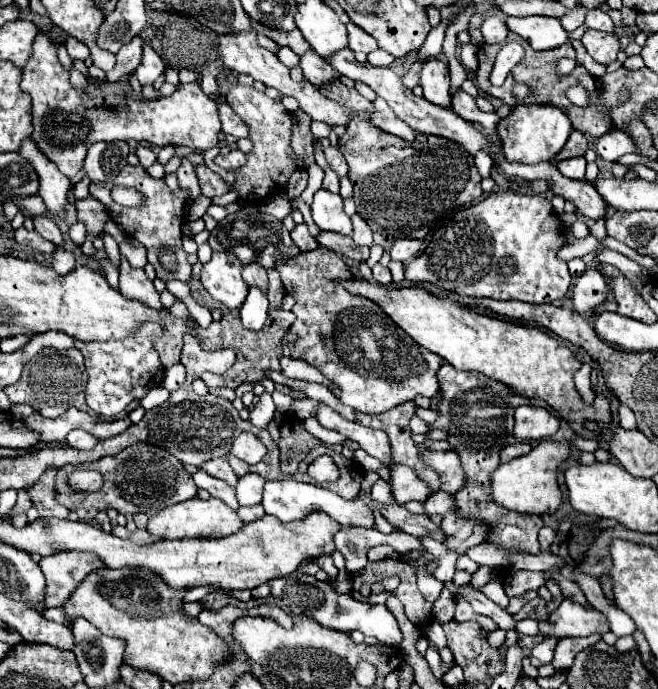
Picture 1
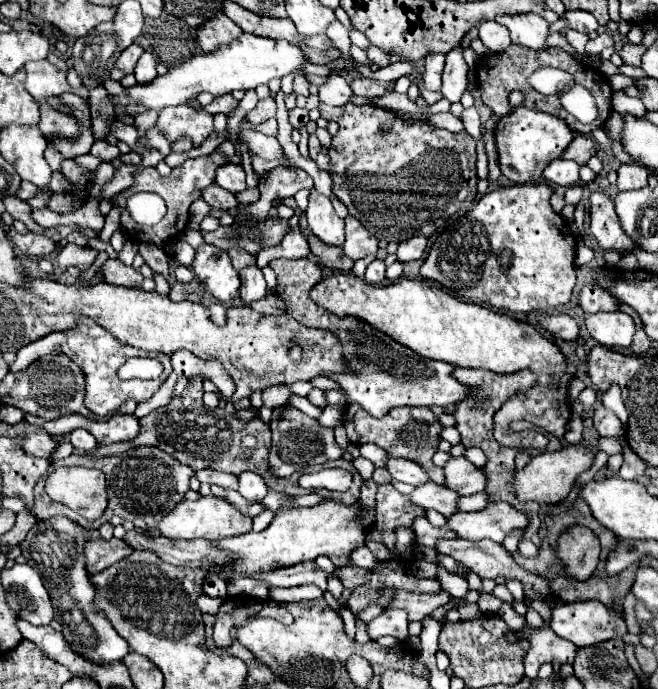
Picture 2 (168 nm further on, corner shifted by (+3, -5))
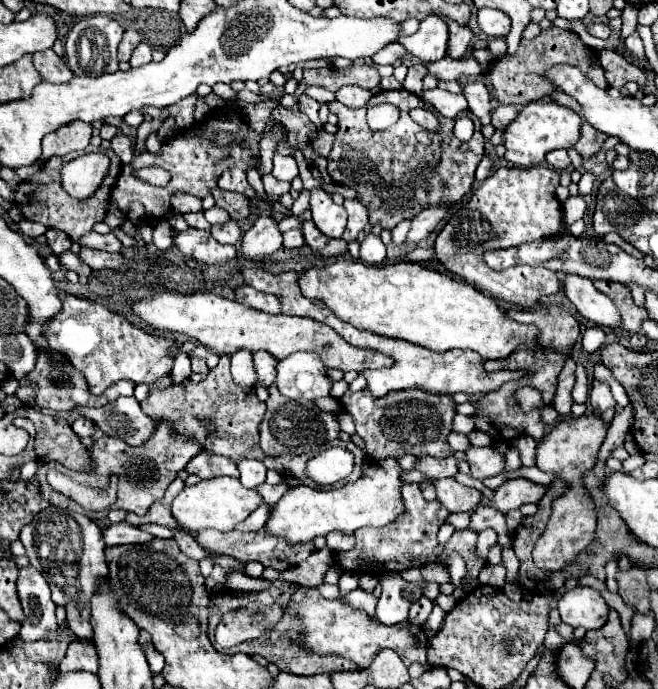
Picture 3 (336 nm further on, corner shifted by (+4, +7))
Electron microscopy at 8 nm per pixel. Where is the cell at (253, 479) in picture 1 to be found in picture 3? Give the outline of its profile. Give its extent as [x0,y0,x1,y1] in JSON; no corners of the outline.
[237,460,265,488]

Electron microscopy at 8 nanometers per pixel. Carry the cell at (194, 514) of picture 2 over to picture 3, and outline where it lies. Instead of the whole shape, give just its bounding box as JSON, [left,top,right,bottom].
[173,476,263,532]

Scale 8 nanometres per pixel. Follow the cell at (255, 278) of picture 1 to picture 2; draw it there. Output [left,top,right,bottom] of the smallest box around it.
[228,248,256,270]

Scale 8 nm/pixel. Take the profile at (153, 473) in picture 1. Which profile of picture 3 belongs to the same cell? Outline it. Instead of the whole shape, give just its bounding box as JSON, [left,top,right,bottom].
[37,424,203,520]

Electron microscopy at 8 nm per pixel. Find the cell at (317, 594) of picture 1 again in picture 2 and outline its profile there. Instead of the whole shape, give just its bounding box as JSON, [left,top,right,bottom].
[366,608,408,640]

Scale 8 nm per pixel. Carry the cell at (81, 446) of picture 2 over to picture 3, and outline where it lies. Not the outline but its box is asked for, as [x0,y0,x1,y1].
[71,418,97,438]

